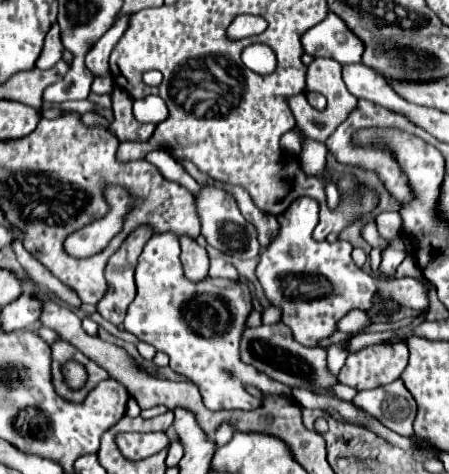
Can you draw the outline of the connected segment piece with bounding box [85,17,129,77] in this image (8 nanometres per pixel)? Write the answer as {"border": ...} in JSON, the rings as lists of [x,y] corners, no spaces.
{"border":[[[121,17],[95,45],[93,49],[87,53],[85,57],[85,65],[87,69],[95,75],[95,77],[109,77],[109,53],[115,47],[115,43],[119,41],[119,37],[125,33],[127,29],[127,21],[129,17]]]}

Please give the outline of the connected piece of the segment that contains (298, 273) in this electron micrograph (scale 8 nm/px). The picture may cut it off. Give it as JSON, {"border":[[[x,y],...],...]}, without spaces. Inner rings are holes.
{"border":[[[301,197],[294,201],[285,213],[277,216],[279,225],[279,235],[267,245],[267,249],[259,255],[261,263],[257,265],[257,279],[265,291],[265,297],[269,299],[271,305],[281,309],[281,321],[293,331],[293,339],[305,347],[317,347],[321,339],[327,339],[335,333],[335,323],[353,307],[357,309],[371,309],[375,295],[377,297],[395,297],[401,307],[411,307],[411,309],[427,309],[429,307],[429,289],[427,285],[419,283],[419,279],[413,277],[401,277],[395,281],[379,281],[363,273],[351,259],[353,245],[349,241],[337,239],[335,243],[327,241],[313,241],[312,233],[319,222],[319,204],[310,197]]]}

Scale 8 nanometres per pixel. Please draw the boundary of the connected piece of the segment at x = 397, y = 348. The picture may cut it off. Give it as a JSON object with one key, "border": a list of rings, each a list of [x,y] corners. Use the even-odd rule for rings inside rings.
{"border":[[[387,341],[351,353],[337,379],[353,389],[373,389],[395,381],[407,367],[409,349],[405,341]]]}

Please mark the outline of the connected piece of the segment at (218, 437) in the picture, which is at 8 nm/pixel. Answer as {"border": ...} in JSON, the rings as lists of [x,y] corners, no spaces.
{"border":[[[221,425],[217,431],[215,431],[215,435],[213,435],[213,441],[215,441],[215,445],[217,447],[223,447],[223,445],[227,445],[229,441],[231,441],[231,437],[233,437],[233,429],[231,429],[231,425]]]}

